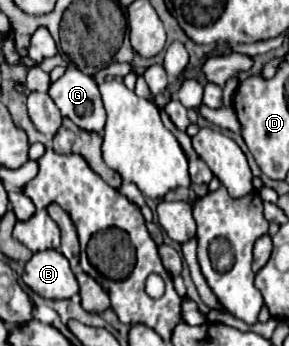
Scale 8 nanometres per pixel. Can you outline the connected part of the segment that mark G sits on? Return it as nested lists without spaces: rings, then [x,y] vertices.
[[[68,66],[64,76],[50,84],[48,94],[60,108],[62,116],[68,116],[78,128],[88,132],[104,130],[106,110],[92,76],[84,74],[76,66]]]

